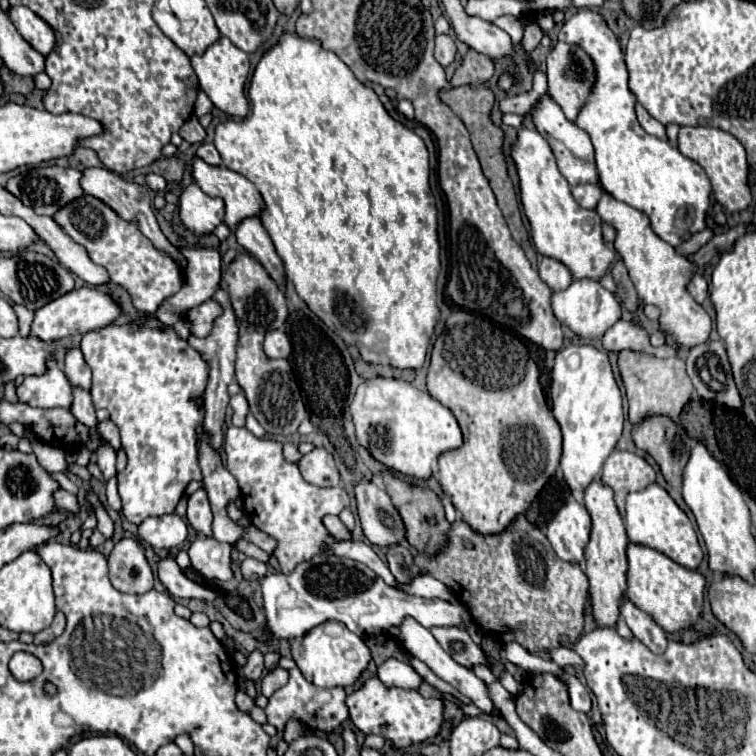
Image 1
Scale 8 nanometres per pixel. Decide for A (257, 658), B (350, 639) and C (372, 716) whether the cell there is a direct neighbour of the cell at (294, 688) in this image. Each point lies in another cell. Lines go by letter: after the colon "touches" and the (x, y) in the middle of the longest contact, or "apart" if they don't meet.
A: apart
B: touches (314, 683)
C: touches (346, 706)

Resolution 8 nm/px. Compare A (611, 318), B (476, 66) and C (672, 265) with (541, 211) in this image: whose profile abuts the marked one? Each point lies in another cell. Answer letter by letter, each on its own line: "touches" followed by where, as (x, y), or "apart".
A: touches (586, 278)
B: apart
C: touches (598, 214)

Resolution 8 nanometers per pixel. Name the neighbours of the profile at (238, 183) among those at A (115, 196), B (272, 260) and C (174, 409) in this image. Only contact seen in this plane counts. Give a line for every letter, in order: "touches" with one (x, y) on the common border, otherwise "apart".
A: apart
B: touches (245, 219)
C: apart

